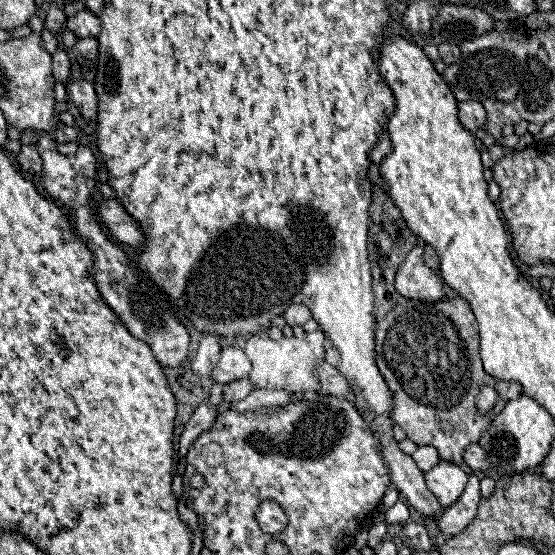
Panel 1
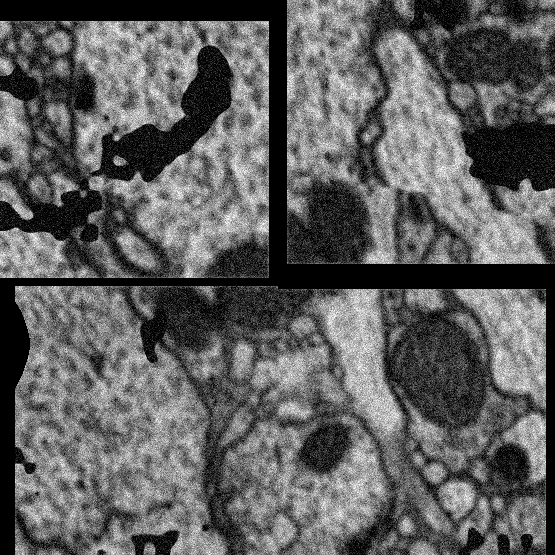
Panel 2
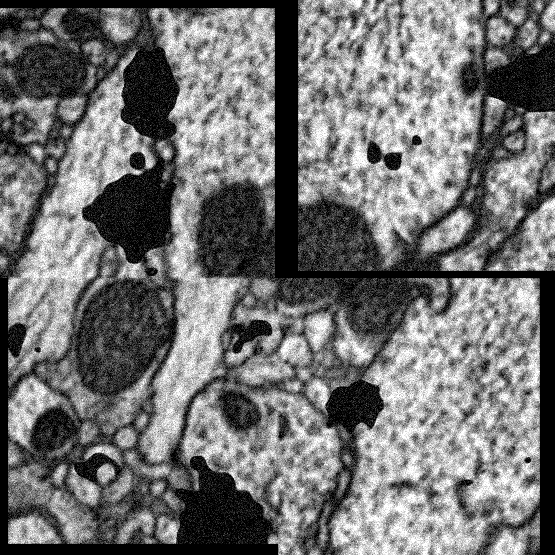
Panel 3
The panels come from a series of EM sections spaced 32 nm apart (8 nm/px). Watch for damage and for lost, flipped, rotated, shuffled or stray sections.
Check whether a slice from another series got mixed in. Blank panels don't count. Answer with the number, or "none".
none

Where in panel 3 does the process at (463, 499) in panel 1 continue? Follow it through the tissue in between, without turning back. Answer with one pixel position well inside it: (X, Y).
(87, 493)

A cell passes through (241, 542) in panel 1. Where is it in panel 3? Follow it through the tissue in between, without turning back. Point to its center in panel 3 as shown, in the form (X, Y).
(234, 443)

